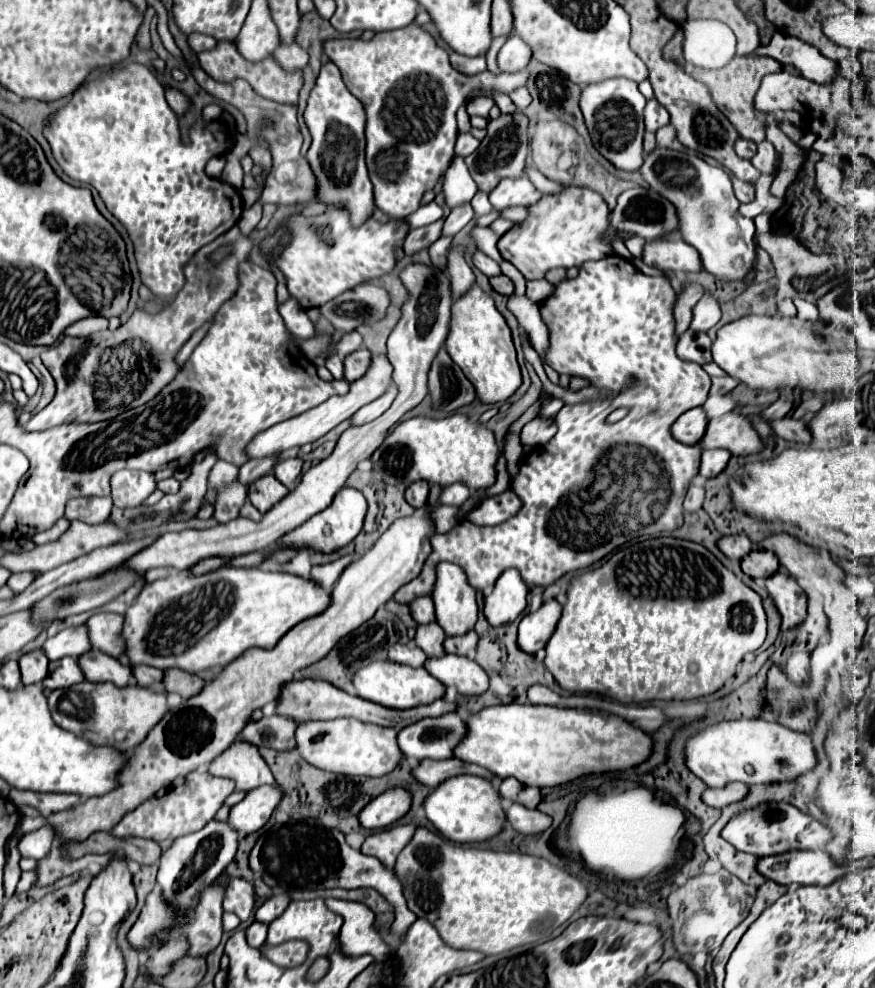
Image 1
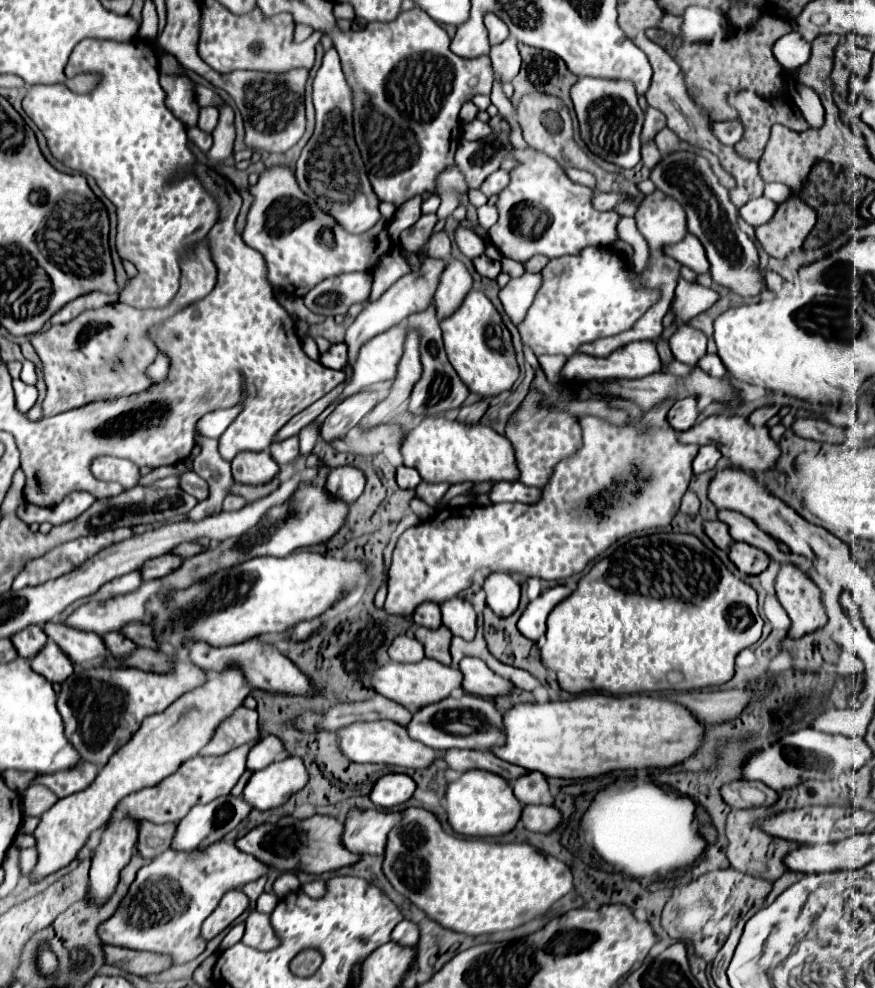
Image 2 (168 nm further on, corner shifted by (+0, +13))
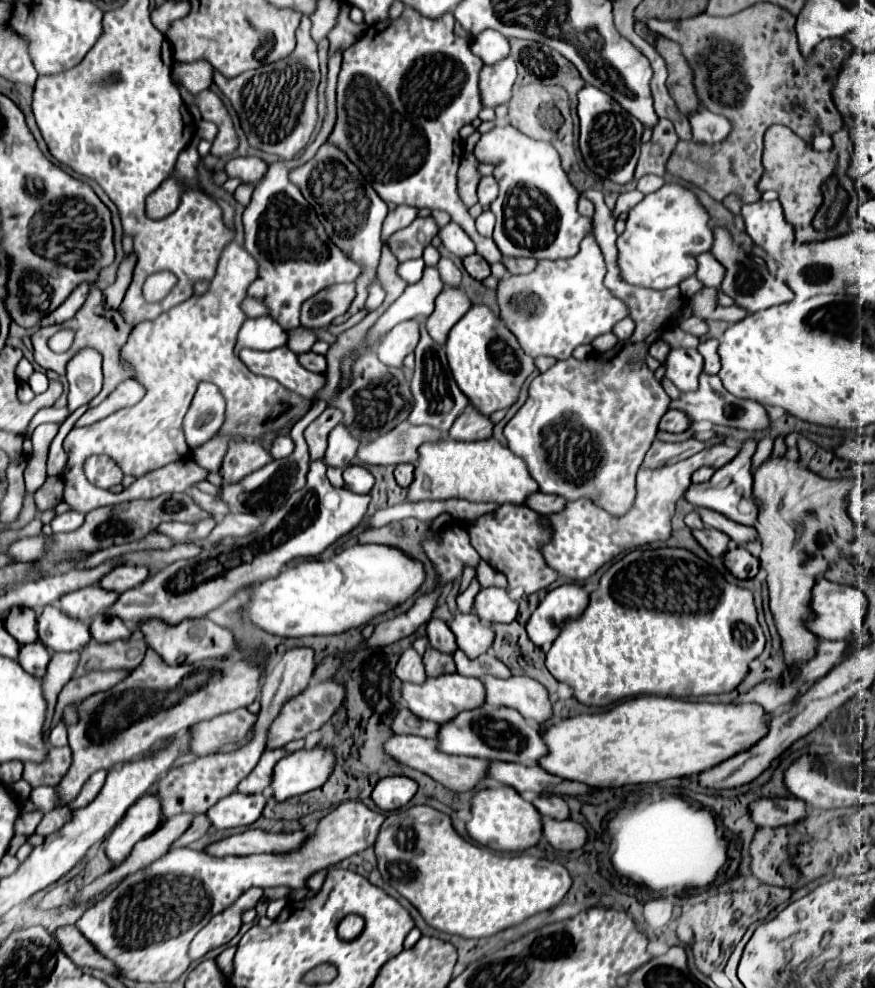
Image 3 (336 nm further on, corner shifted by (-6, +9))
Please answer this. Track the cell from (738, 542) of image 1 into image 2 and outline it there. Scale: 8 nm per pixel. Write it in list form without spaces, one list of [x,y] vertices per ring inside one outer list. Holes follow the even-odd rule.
[[[714,520],[714,522],[704,522],[704,530],[706,530],[706,534],[710,536],[710,540],[718,546],[718,548],[722,548],[722,550],[730,550],[730,546],[732,546],[732,536],[730,536],[730,532],[728,532],[728,524],[724,524],[724,522],[720,522],[720,520]]]

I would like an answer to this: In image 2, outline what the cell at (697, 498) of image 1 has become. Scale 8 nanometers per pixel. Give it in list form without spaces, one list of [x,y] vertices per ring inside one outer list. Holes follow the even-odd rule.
[[[688,490],[688,492],[684,494],[684,498],[682,498],[682,506],[680,506],[680,510],[682,510],[684,514],[696,514],[698,508],[700,508],[700,500],[698,500],[698,496],[696,496],[692,490]]]

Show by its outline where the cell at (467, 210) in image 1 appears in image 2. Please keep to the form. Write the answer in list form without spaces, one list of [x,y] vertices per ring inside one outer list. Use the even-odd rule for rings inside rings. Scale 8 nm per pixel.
[[[434,232],[428,240],[428,256],[432,258],[442,258],[442,260],[448,260],[448,254],[450,254],[450,240],[446,236],[446,232]]]

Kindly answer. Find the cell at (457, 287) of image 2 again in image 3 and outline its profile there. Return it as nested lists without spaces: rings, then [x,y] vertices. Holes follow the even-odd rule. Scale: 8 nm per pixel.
[[[444,288],[436,298],[436,308],[426,320],[426,330],[436,344],[444,344],[450,328],[468,312],[468,296],[460,288]]]

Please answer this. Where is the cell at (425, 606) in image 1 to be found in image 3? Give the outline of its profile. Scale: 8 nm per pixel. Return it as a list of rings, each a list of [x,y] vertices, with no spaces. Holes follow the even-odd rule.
[[[430,620],[428,622],[428,640],[430,640],[430,646],[436,648],[438,652],[454,654],[456,648],[458,648],[454,634],[450,632],[448,624],[442,622],[442,620]]]

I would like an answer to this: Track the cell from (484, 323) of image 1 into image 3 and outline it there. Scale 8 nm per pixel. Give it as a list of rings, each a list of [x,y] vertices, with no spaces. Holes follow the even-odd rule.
[[[482,304],[472,306],[454,324],[444,348],[458,388],[462,388],[470,404],[486,416],[510,408],[518,400],[524,380],[534,370],[534,360],[522,352],[516,336]]]

